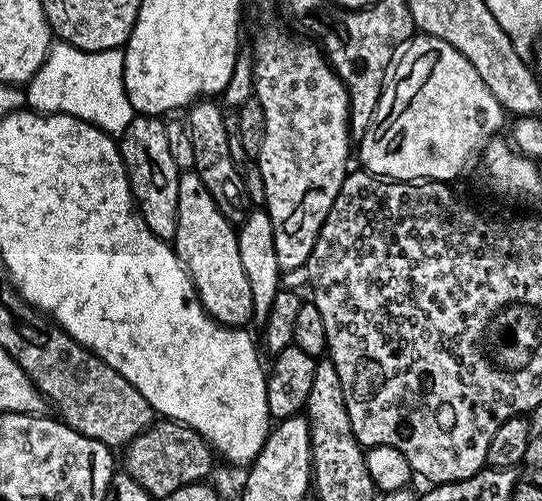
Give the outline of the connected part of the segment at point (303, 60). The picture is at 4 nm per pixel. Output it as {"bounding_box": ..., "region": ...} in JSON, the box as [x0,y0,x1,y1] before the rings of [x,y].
{"bounding_box":[253,31,351,273],"region":[[[265,31],[255,45],[257,60],[254,65],[253,94],[259,105],[263,105],[263,113],[267,116],[267,137],[263,137],[263,149],[259,149],[255,158],[263,184],[266,185],[263,207],[269,212],[271,225],[275,225],[275,253],[285,273],[297,271],[300,267],[302,270],[308,264],[319,237],[319,229],[323,229],[323,221],[327,221],[327,213],[331,213],[331,205],[335,205],[335,197],[339,197],[339,189],[351,171],[349,91],[345,88],[345,82],[329,66],[329,60],[320,46],[313,41],[297,39],[281,31]]]}

